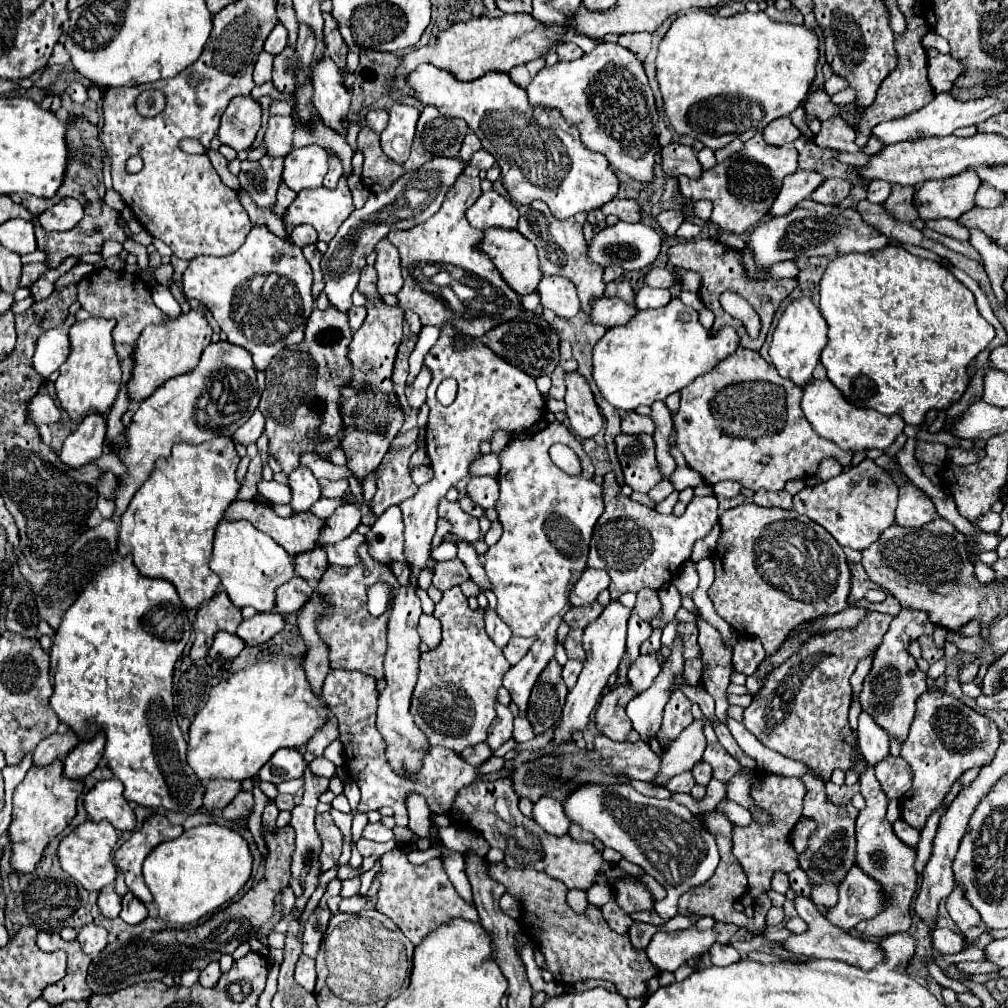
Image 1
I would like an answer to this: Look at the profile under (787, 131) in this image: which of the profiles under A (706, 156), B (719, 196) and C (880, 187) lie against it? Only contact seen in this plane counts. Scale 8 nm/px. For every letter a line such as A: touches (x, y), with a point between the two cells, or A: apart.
A: apart
B: touches (774, 144)
C: apart

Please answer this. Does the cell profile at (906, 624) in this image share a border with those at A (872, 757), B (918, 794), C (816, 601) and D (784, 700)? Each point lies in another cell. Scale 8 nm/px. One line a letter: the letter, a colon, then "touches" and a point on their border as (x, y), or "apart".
A: touches (877, 722)
B: touches (914, 715)
C: apart
D: touches (884, 635)

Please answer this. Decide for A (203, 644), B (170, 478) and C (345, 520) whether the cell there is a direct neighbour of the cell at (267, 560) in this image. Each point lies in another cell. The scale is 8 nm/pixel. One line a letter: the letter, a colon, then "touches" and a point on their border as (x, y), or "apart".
A: touches (230, 598)
B: touches (211, 555)
C: apart

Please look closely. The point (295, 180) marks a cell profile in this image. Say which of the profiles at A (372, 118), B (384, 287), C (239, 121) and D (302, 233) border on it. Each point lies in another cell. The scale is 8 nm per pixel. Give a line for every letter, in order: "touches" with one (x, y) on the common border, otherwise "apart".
A: apart
B: apart
C: apart
D: apart

